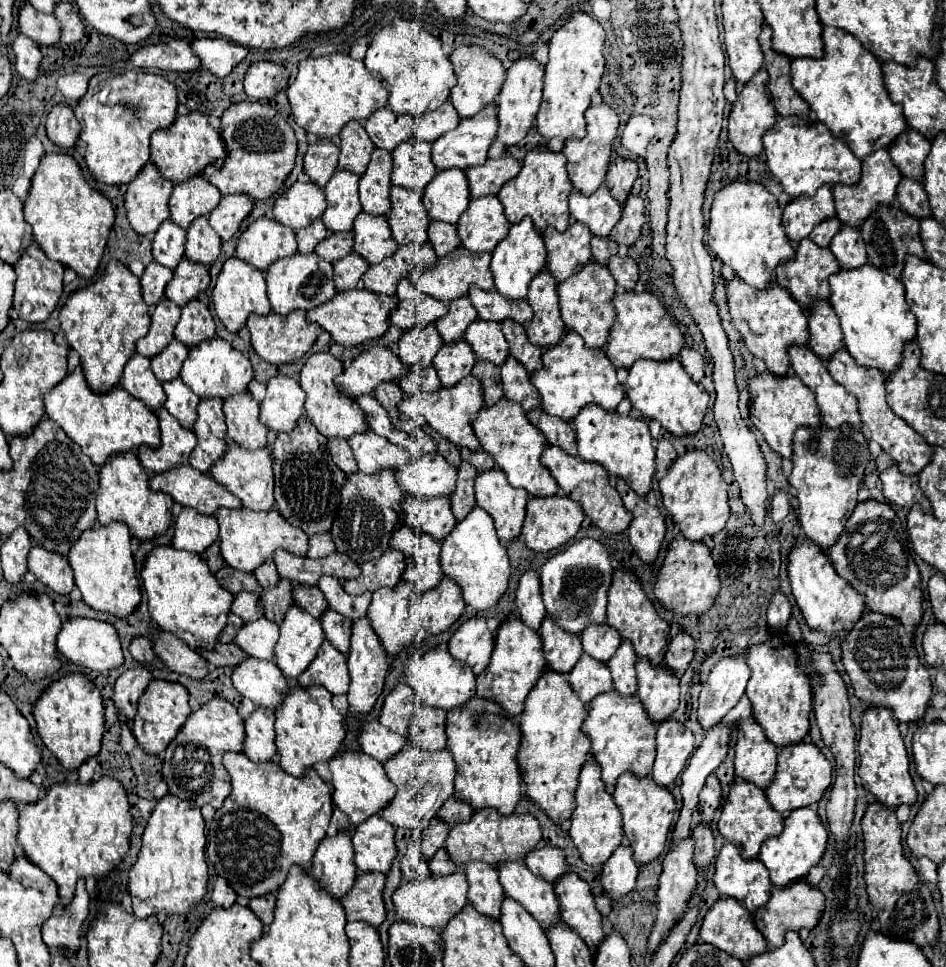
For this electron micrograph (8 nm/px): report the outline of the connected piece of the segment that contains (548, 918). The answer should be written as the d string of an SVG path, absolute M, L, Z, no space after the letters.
M504 863L504 867L498 869L498 875L504 893L520 901L542 929L548 929L558 919L558 901L546 879L532 875L524 863Z

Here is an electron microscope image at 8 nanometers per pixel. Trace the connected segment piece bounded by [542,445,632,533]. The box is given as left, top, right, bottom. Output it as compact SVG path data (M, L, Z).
M546 445L542 451L542 465L546 465L552 471L552 477L556 479L558 487L562 489L566 497L582 503L584 513L592 519L594 525L598 525L600 529L608 533L620 533L630 525L632 513L624 507L622 497L612 487L610 477L604 475L604 467L600 467L600 463L588 463L586 459L580 459L578 455L568 455L566 451L560 451L558 447Z

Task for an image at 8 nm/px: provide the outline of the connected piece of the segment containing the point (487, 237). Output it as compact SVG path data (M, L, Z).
M484 195L470 199L468 211L460 215L456 229L462 245L470 251L492 251L508 235L510 223L504 217L498 197Z

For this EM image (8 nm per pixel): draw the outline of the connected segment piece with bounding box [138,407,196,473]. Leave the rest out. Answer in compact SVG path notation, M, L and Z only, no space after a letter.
M160 407L156 409L156 415L160 419L160 429L162 429L160 447L138 449L138 459L142 467L148 469L148 473L162 473L180 463L186 463L192 449L196 447L194 431L184 431L184 427L180 427L180 423L176 423L176 419L168 415L168 409Z

